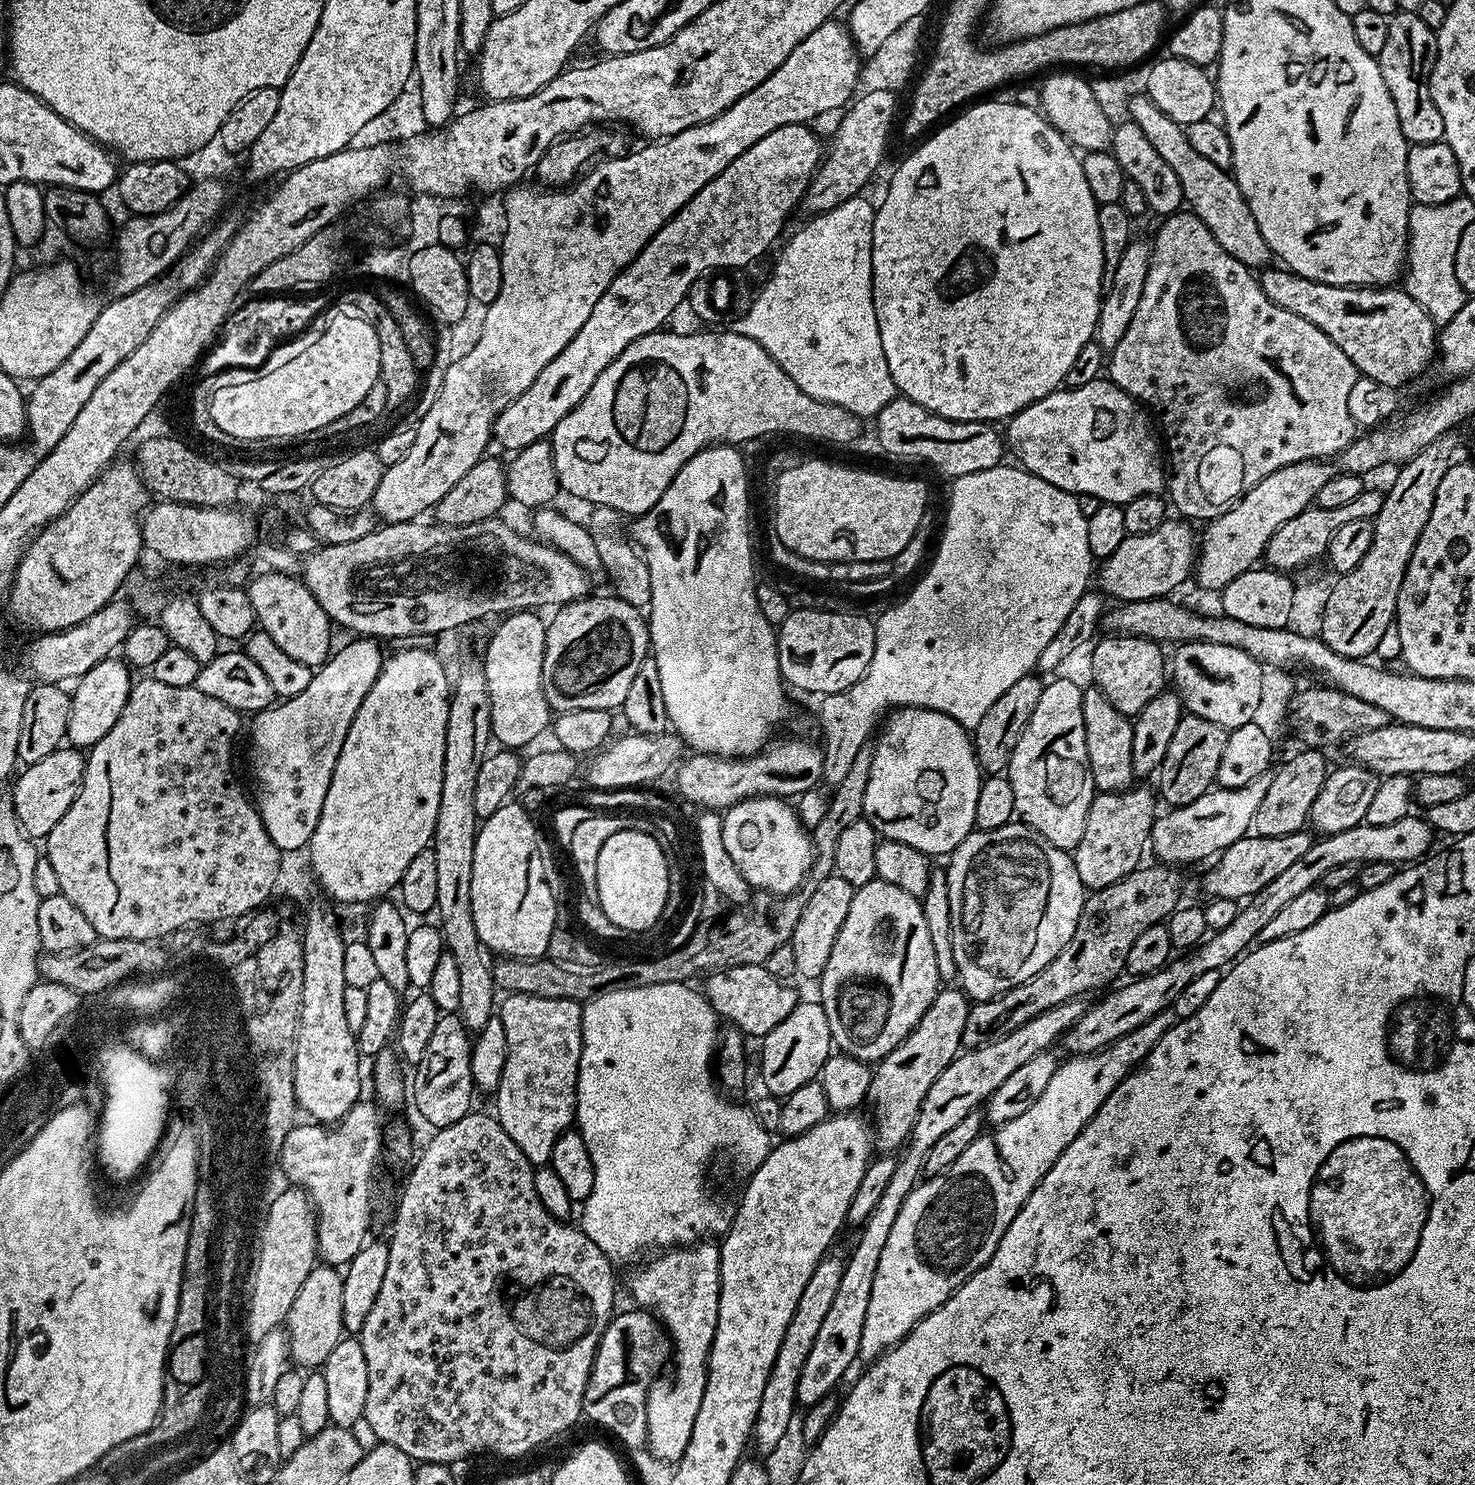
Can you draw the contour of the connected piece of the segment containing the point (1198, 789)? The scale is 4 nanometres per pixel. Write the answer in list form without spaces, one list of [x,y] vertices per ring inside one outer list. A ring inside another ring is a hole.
[[[1191,714],[1181,715],[1178,730],[1174,730],[1174,738],[1170,738],[1170,747],[1166,749],[1166,758],[1158,773],[1158,796],[1163,803],[1165,800],[1168,806],[1189,804],[1194,802],[1194,798],[1202,798],[1202,794],[1209,792],[1216,784],[1218,762],[1222,759],[1222,749],[1226,747],[1228,733],[1229,729],[1214,722],[1206,722],[1206,718]]]

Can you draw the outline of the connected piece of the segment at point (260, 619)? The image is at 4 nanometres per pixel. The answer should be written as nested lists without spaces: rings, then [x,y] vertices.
[[[263,571],[247,583],[246,591],[261,631],[270,635],[295,661],[313,668],[323,664],[332,650],[333,625],[321,604],[301,579],[283,572]]]

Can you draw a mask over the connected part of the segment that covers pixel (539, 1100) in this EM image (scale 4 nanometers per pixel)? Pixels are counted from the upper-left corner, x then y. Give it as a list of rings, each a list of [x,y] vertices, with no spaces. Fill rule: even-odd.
[[[508,994],[499,1001],[498,1015],[502,1026],[506,1026],[508,1053],[502,1082],[498,1082],[494,1093],[494,1115],[502,1130],[514,1138],[514,1146],[526,1154],[528,1161],[533,1166],[544,1166],[551,1161],[554,1142],[573,1127],[576,1118],[576,1083],[582,1054],[582,1008],[575,1000]]]

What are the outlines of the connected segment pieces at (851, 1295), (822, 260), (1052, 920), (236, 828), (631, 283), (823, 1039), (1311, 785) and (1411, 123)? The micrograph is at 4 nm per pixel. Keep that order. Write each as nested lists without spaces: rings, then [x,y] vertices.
[[[1079,996],[1066,1002],[1058,1002],[1058,1006],[1018,1026],[1018,1030],[989,1044],[979,1044],[977,1048],[961,1051],[950,1062],[950,1066],[946,1066],[946,1070],[942,1070],[942,1074],[934,1078],[934,1086],[930,1086],[930,1090],[926,1090],[926,1098],[922,1098],[912,1135],[899,1153],[894,1175],[882,1193],[878,1206],[874,1206],[874,1210],[859,1229],[860,1237],[857,1238],[852,1253],[847,1253],[842,1283],[838,1285],[830,1311],[826,1313],[826,1318],[822,1318],[822,1327],[814,1338],[814,1346],[810,1346],[810,1358],[806,1358],[806,1366],[802,1366],[802,1374],[798,1378],[797,1405],[809,1406],[824,1396],[833,1395],[837,1391],[836,1383],[847,1374],[852,1363],[857,1363],[866,1326],[866,1309],[870,1307],[870,1290],[874,1290],[878,1258],[882,1256],[886,1238],[890,1238],[890,1229],[898,1218],[898,1210],[902,1210],[902,1202],[906,1202],[908,1195],[922,1179],[924,1159],[926,1154],[930,1154],[930,1146],[934,1146],[934,1142],[938,1142],[942,1134],[958,1126],[958,1122],[962,1122],[966,1114],[977,1111],[990,1098],[990,1094],[994,1094],[994,1090],[998,1090],[998,1086],[1002,1086],[1002,1082],[1006,1082],[1006,1078],[1010,1078],[1010,1074],[1018,1070],[1018,1066],[1030,1062],[1034,1054],[1049,1051],[1053,1047],[1052,1043],[1059,1036],[1061,1039],[1076,1024],[1085,1007],[1085,1001]]]
[[[863,195],[854,197],[853,200],[842,202],[834,206],[834,210],[821,212],[808,218],[808,221],[789,238],[783,241],[784,249],[772,268],[772,277],[764,284],[764,289],[755,293],[753,302],[748,307],[748,313],[735,321],[734,330],[746,338],[754,338],[798,382],[798,390],[810,394],[810,398],[830,402],[834,406],[842,406],[842,410],[850,410],[850,414],[861,418],[875,418],[886,402],[897,399],[896,383],[890,374],[890,366],[886,366],[886,350],[882,350],[882,334],[878,334],[878,318],[874,310],[874,298],[872,297],[872,235],[874,234],[874,222],[876,221],[876,208],[870,201],[864,200]]]
[[[1013,822],[985,832],[974,830],[954,849],[949,860],[952,861],[946,864],[946,871],[950,886],[950,926],[952,927],[952,945],[954,946],[958,984],[966,993],[969,1001],[993,1000],[995,996],[1009,992],[1014,986],[1034,978],[1034,974],[1038,974],[1038,970],[1045,968],[1059,954],[1062,946],[1066,946],[1066,942],[1070,942],[1070,938],[1074,934],[1074,926],[1078,926],[1078,918],[1082,914],[1086,889],[1082,878],[1078,878],[1078,870],[1074,866],[1071,855],[1065,849],[1046,842],[1042,838],[1042,834],[1038,834],[1023,822]]]
[[[151,678],[145,680],[137,679],[132,685],[126,706],[122,706],[122,714],[118,714],[118,722],[114,722],[114,726],[110,726],[106,738],[102,738],[98,743],[87,749],[86,759],[84,761],[84,777],[80,783],[78,790],[78,798],[74,798],[74,802],[70,806],[70,810],[66,810],[66,814],[62,814],[62,818],[58,818],[58,826],[54,826],[54,830],[50,830],[50,834],[46,837],[46,845],[48,844],[48,852],[46,859],[50,862],[50,866],[54,866],[54,870],[58,873],[58,886],[60,887],[60,895],[70,898],[70,902],[74,902],[74,906],[78,906],[78,910],[82,910],[82,914],[86,914],[90,926],[94,926],[97,937],[105,940],[117,940],[118,938],[126,938],[127,940],[155,940],[159,941],[160,936],[168,936],[171,932],[176,932],[179,928],[184,928],[187,924],[216,924],[219,920],[236,920],[239,916],[247,917],[249,914],[255,913],[257,909],[271,897],[275,890],[275,878],[278,875],[279,860],[281,850],[278,846],[274,846],[274,842],[270,838],[270,834],[266,834],[266,826],[260,817],[260,810],[246,793],[240,789],[238,781],[232,777],[232,743],[236,740],[236,735],[240,732],[241,713],[235,712],[230,706],[226,706],[226,702],[218,702],[218,698],[210,698],[207,694],[202,694],[202,690],[198,690],[195,686],[187,688],[186,686],[165,686],[164,683],[158,682]]]
[[[791,124],[766,134],[766,138],[754,142],[750,150],[734,158],[734,162],[730,162],[730,166],[726,166],[718,178],[702,186],[702,190],[698,190],[698,194],[694,194],[694,198],[690,198],[682,210],[675,212],[652,235],[650,242],[646,242],[642,251],[616,275],[614,282],[606,286],[606,294],[598,298],[594,310],[590,310],[590,318],[582,322],[582,330],[570,338],[566,350],[562,350],[562,354],[558,354],[558,358],[549,362],[546,370],[542,370],[534,382],[530,382],[530,390],[518,394],[518,398],[514,398],[514,402],[510,402],[510,406],[498,414],[492,427],[492,440],[500,443],[508,454],[515,454],[534,442],[551,437],[558,422],[562,422],[566,414],[579,406],[590,386],[598,382],[598,374],[602,374],[602,370],[606,370],[606,366],[610,366],[610,362],[614,362],[614,358],[618,358],[618,354],[622,354],[630,342],[651,332],[661,331],[667,325],[664,323],[675,314],[676,307],[687,301],[690,286],[699,276],[717,270],[744,268],[751,260],[758,259],[776,239],[779,241],[788,215],[803,201],[808,184],[822,159],[822,144],[820,148],[819,138],[810,129],[808,124]]]
[[[816,998],[797,1002],[794,1010],[790,1010],[790,1014],[763,1038],[765,1045],[758,1075],[768,1087],[765,1088],[767,1095],[777,1098],[794,1094],[798,1086],[806,1086],[806,1082],[817,1079],[826,1058],[834,1052],[830,1022],[826,1018],[826,1010]]]
[[[1307,746],[1299,749],[1280,769],[1272,772],[1272,781],[1267,788],[1262,802],[1258,805],[1258,814],[1254,814],[1251,831],[1258,836],[1281,836],[1301,831],[1309,823],[1314,806],[1314,798],[1318,798],[1318,790],[1322,790],[1322,782],[1330,771],[1330,764],[1324,761],[1324,752],[1319,748]]]
[[[1397,11],[1390,19],[1390,34],[1378,59],[1382,82],[1386,82],[1390,98],[1394,98],[1394,110],[1398,110],[1398,122],[1409,145],[1443,140],[1442,114],[1438,106],[1434,106],[1434,98],[1430,94],[1430,74],[1436,61],[1434,29],[1426,26],[1426,22],[1422,22],[1420,15],[1415,12]]]

